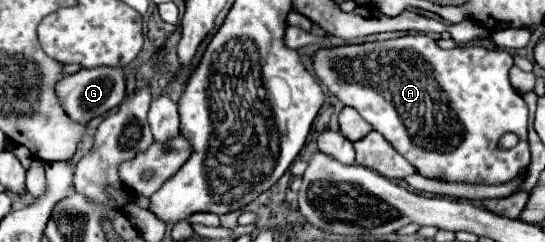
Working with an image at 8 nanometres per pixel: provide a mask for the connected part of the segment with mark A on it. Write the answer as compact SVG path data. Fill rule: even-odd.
M403 35L389 41L321 49L313 57L313 69L321 83L327 85L327 89L345 105L355 107L399 155L407 157L419 175L443 179L447 183L479 185L499 185L511 181L529 165L527 105L509 81L511 67L513 57L507 51L491 51L481 45L439 49L427 35ZM505 133L515 133L519 137L519 143L513 149L499 147L499 139Z

